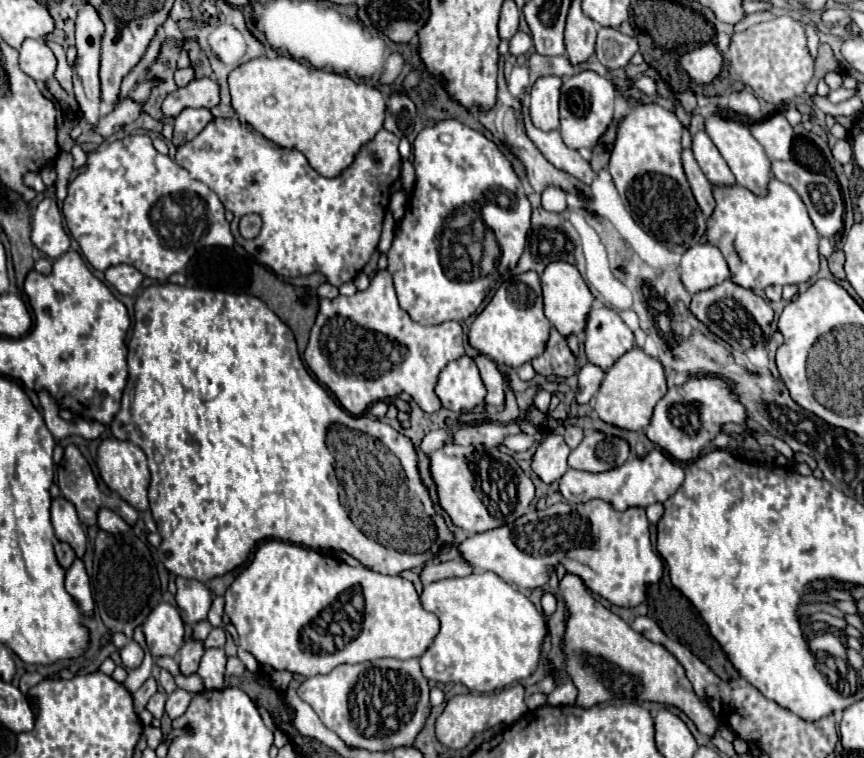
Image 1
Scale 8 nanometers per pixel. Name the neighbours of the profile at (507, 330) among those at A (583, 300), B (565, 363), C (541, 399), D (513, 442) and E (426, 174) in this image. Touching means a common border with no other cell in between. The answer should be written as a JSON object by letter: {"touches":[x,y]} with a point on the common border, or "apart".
{"A":{"touches":[542,302]},"B":{"touches":[545,345]},"C":"apart","D":"apart","E":{"touches":[503,278]}}

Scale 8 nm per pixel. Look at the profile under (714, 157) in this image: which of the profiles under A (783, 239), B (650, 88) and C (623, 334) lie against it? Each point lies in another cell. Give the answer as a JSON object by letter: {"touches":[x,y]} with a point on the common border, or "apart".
{"A":{"touches":[723,184]},"B":"apart","C":"apart"}

